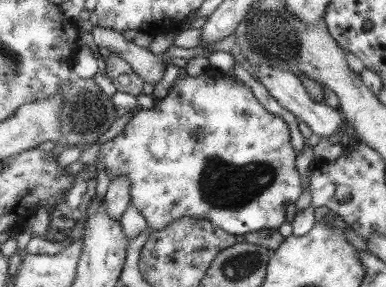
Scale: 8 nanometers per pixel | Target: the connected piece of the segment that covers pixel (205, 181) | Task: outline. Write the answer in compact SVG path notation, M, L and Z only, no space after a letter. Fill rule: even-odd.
M207 68L202 74L192 77L182 72L171 84L164 98L158 99L150 110L138 108L132 114L123 130L114 138L104 142L98 148L98 158L94 161L95 168L104 170L107 177L126 176L129 186L129 205L140 212L150 232L160 231L174 220L183 217L206 220L209 224L219 230L236 237L242 237L247 233L256 232L262 229L276 229L285 222L286 206L293 205L301 193L300 176L294 168L296 154L290 145L290 136L286 123L278 116L269 113L264 109L252 95L250 88L238 80L234 74L224 74L213 68Z

